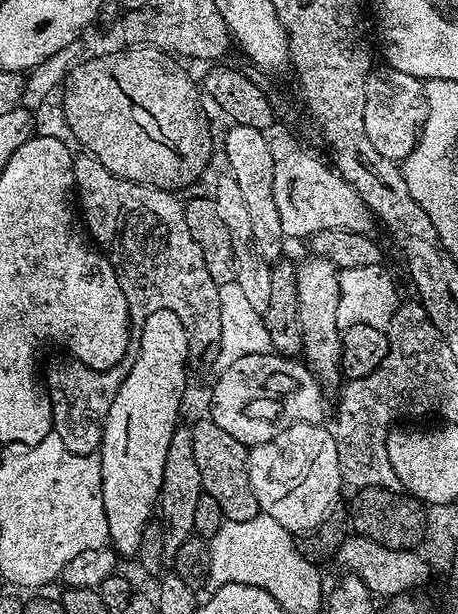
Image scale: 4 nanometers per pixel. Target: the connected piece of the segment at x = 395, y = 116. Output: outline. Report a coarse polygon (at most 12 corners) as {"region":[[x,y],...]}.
{"region":[[388,65],[364,84],[364,132],[398,164],[426,119],[419,79]]}

